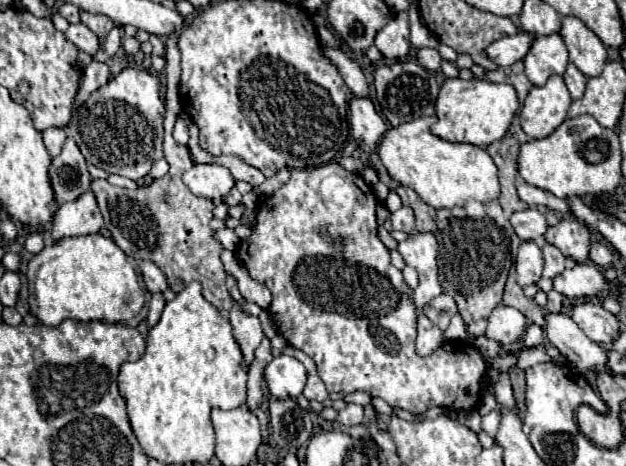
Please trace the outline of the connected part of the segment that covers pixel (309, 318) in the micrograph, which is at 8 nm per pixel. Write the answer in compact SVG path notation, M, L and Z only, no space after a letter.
M326 163L320 167L312 167L312 169L292 169L292 177L286 185L282 185L272 197L264 199L260 203L258 215L256 215L256 225L252 229L252 235L246 243L246 253L238 253L240 261L244 263L244 267L248 269L248 273L252 275L252 279L262 281L270 291L272 291L272 303L268 307L268 311L274 315L276 323L278 323L278 331L286 337L286 341L296 347L302 349L306 355L310 355L316 361L318 367L318 375L322 377L322 381L326 383L328 391L340 391L344 395L356 393L356 391L366 391L372 397L380 397L384 399L390 407L402 407L410 413L424 413L428 407L446 407L446 409L454 409L454 411L472 411L478 409L480 405L480 395L482 395L482 381L486 375L486 359L482 357L482 353L466 341L452 341L446 343L444 347L436 349L430 357L422 357L416 353L416 305L412 301L412 289L406 285L402 271L392 267L390 263L390 255L388 249L384 247L384 243L378 239L378 223L376 223L376 205L378 199L372 191L370 185L364 183L364 179L358 173L348 173L342 167L338 167L336 163Z

